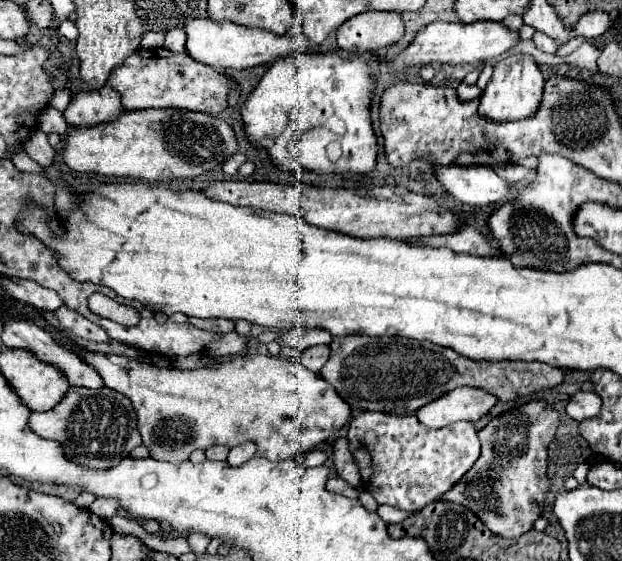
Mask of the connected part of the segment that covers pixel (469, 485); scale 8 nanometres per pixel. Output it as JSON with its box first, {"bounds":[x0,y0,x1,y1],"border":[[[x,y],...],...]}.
{"bounds":[439,401,559,539],"border":[[[533,401],[491,419],[489,425],[479,431],[479,459],[471,471],[463,475],[463,481],[443,493],[439,501],[451,501],[471,509],[489,531],[501,537],[513,539],[523,535],[543,515],[547,505],[547,493],[551,491],[551,481],[547,477],[547,445],[553,441],[557,425],[559,413],[545,401]]]}

